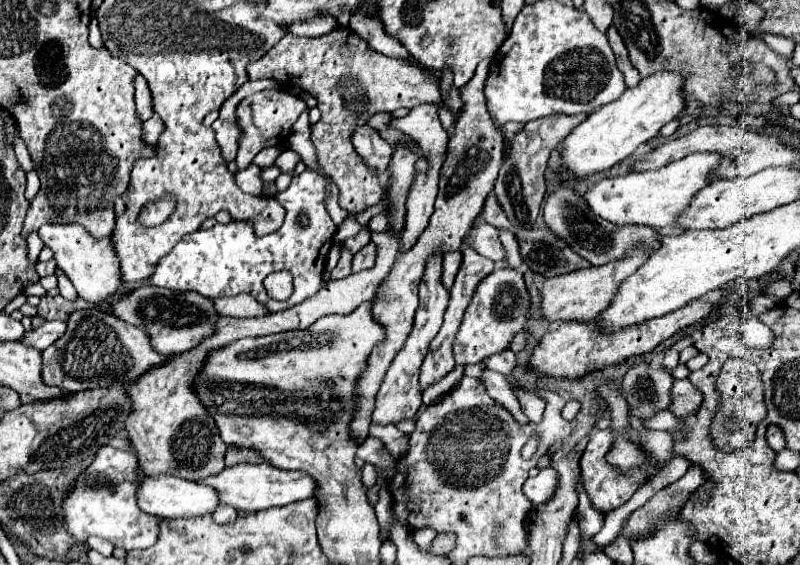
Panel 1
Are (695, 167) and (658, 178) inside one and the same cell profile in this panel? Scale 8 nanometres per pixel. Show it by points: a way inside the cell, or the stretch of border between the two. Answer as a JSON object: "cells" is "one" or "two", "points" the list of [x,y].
{"cells":"one","points":[[694,166]]}

